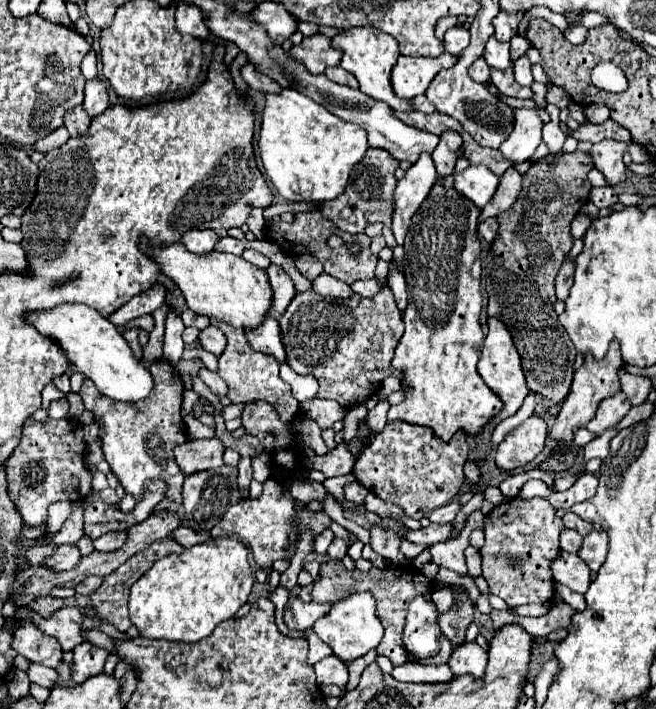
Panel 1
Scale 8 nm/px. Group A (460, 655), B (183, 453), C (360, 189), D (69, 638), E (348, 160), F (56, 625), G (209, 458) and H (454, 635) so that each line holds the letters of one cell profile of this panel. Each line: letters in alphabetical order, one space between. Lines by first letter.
A
B G
C
D F
E
H

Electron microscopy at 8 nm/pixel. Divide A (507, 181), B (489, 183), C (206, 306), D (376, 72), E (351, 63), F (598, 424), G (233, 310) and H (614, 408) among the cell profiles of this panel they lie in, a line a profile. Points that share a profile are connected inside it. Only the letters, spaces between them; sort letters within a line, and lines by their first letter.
A
B
C G
D E
F H

